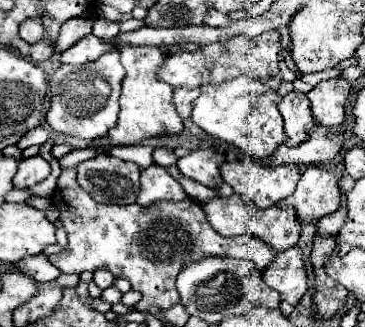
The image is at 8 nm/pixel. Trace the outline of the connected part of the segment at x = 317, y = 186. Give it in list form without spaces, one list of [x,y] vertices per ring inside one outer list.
[[[326,164],[308,166],[292,196],[280,202],[280,206],[294,206],[300,222],[320,220],[338,210],[340,206],[340,178]]]

